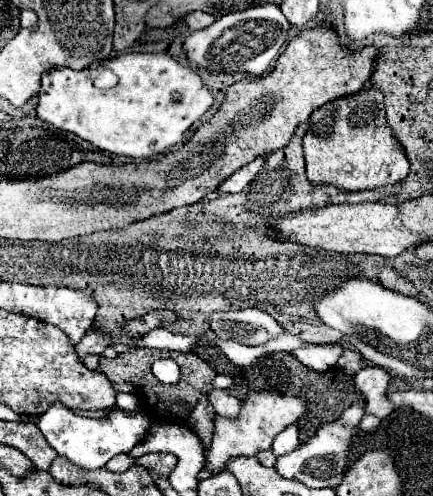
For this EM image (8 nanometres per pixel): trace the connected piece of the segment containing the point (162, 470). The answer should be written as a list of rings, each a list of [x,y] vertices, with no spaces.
[[[146,453],[146,455],[138,457],[136,463],[142,465],[142,467],[146,467],[154,475],[160,473],[160,475],[168,477],[170,471],[176,465],[176,459],[174,459],[174,455],[166,455],[166,453]]]

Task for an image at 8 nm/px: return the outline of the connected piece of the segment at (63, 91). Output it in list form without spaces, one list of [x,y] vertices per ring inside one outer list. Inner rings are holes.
[[[128,53],[108,59],[102,67],[118,75],[116,87],[96,89],[94,79],[100,69],[94,67],[82,71],[70,67],[44,71],[36,115],[58,129],[90,141],[102,151],[148,159],[180,143],[184,133],[214,103],[210,87],[204,85],[202,77],[168,53]]]

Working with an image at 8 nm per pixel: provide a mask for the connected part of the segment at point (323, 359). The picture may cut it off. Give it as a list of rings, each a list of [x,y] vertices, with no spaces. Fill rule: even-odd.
[[[340,343],[334,345],[306,345],[298,347],[294,355],[306,365],[316,371],[328,371],[328,367],[334,367],[338,357],[342,355],[344,347]]]

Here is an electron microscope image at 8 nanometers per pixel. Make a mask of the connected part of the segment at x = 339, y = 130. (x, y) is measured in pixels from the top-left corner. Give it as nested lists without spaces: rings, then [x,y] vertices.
[[[370,87],[348,97],[338,97],[318,107],[310,115],[308,125],[304,135],[304,157],[306,173],[312,183],[328,183],[342,191],[360,191],[406,179],[408,159],[386,121],[384,93],[380,89]]]

